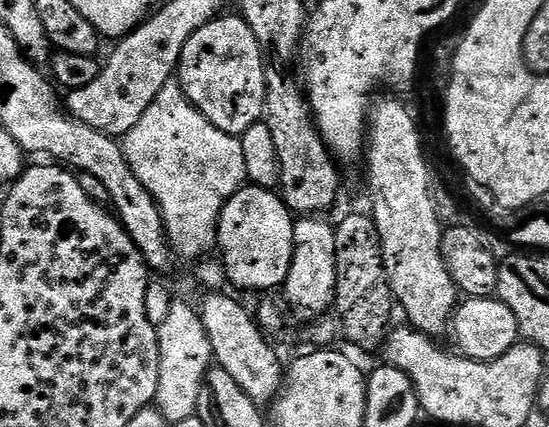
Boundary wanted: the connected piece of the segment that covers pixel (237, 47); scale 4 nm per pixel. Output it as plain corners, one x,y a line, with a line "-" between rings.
218,16
213,22
207,22
202,28
198,28
198,32
194,32
194,36
190,36
190,40
186,40
178,67
178,81
190,104
194,104
194,108
198,108
198,112
202,112
202,116
206,116
210,124
222,128
222,132
239,136
246,132
246,128
250,128
250,124
261,121
264,117
264,94
268,90
266,55
260,48
256,33
243,18
224,17

